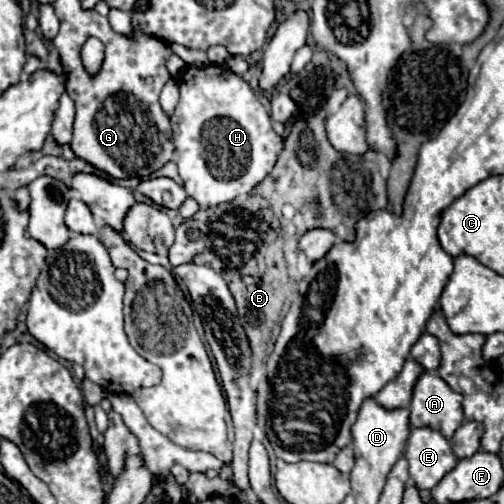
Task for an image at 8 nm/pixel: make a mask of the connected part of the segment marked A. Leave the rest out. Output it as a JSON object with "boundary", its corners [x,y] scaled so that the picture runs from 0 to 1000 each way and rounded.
{"boundary":[[[841,738],[821,766],[813,841],[821,849],[853,845],[893,873],[917,837],[921,825],[913,782],[905,782],[873,746]]]}

